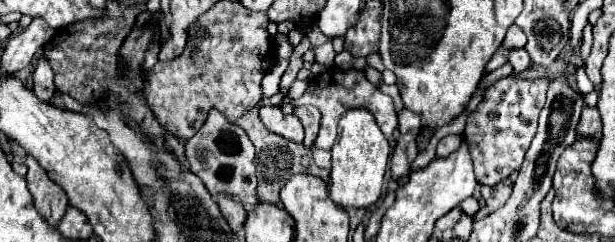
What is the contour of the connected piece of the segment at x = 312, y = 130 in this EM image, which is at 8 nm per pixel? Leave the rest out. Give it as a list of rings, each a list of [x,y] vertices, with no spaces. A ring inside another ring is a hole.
[[[296,106],[294,115],[300,118],[304,128],[306,128],[306,138],[304,138],[304,146],[312,146],[318,135],[321,114],[318,108],[314,106]]]

